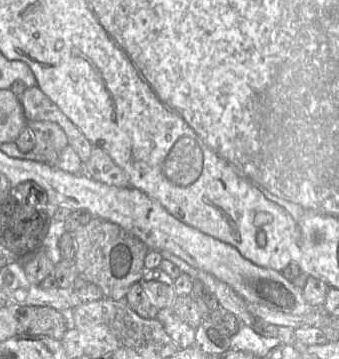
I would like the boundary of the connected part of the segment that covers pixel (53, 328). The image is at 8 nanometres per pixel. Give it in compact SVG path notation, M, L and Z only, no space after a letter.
M21 306L16 310L17 334L46 335L61 340L66 322L61 312L46 306Z

